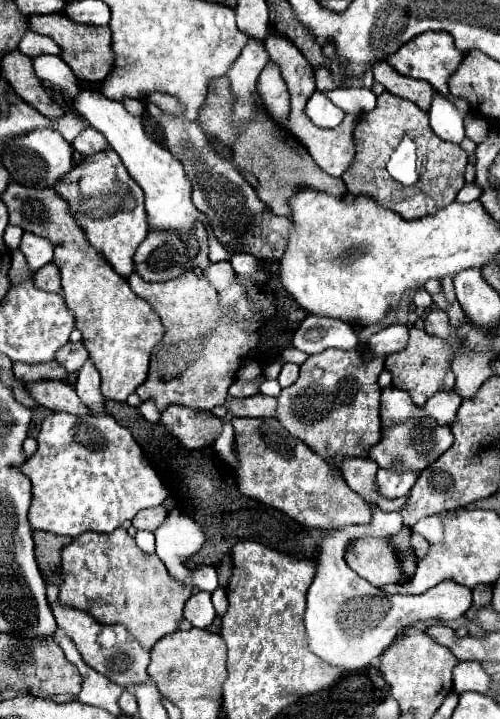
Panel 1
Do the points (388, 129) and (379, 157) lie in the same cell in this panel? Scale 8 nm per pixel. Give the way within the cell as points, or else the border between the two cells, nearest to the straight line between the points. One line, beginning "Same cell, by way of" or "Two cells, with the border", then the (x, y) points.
Same cell, by way of (382, 145)

